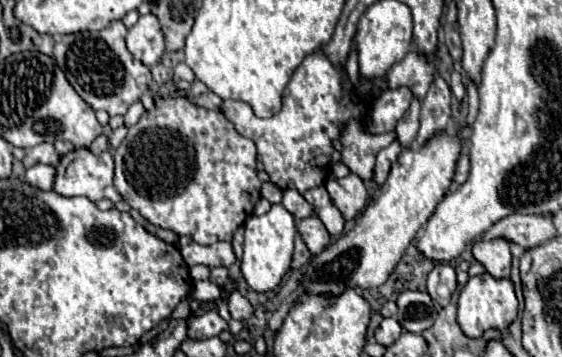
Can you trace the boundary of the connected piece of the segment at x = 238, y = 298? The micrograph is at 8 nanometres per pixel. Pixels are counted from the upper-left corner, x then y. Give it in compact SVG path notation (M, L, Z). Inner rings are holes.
M240 292L230 294L228 308L230 308L230 314L234 320L248 320L252 316L252 304Z

